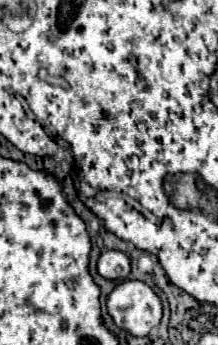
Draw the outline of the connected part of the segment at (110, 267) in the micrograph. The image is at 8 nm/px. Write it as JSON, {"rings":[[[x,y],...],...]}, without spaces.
{"rings":[[[104,250],[98,258],[98,274],[106,280],[122,280],[130,274],[130,260],[124,252]]]}

